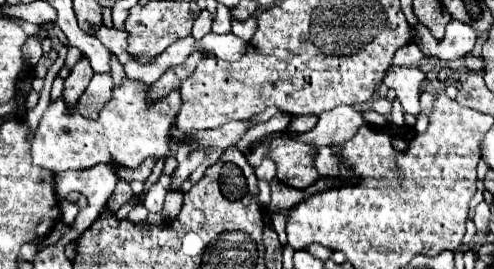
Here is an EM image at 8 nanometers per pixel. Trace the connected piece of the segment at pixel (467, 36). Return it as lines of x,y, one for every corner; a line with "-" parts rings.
452,20
446,26
446,36
442,40
436,40
430,30
424,24
416,24
414,28
414,44
420,48
424,56
434,56
438,60
456,60
474,50
476,44
476,32
472,24

